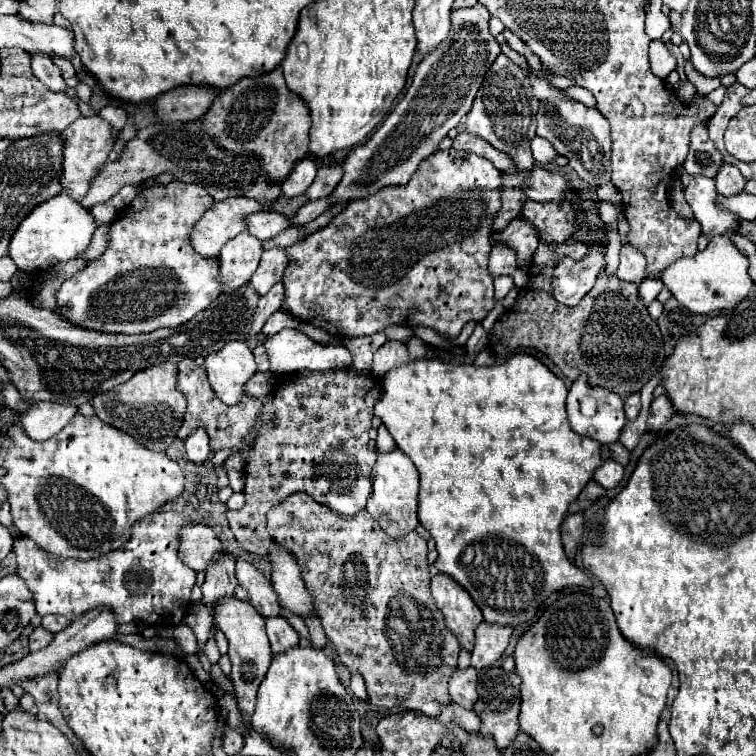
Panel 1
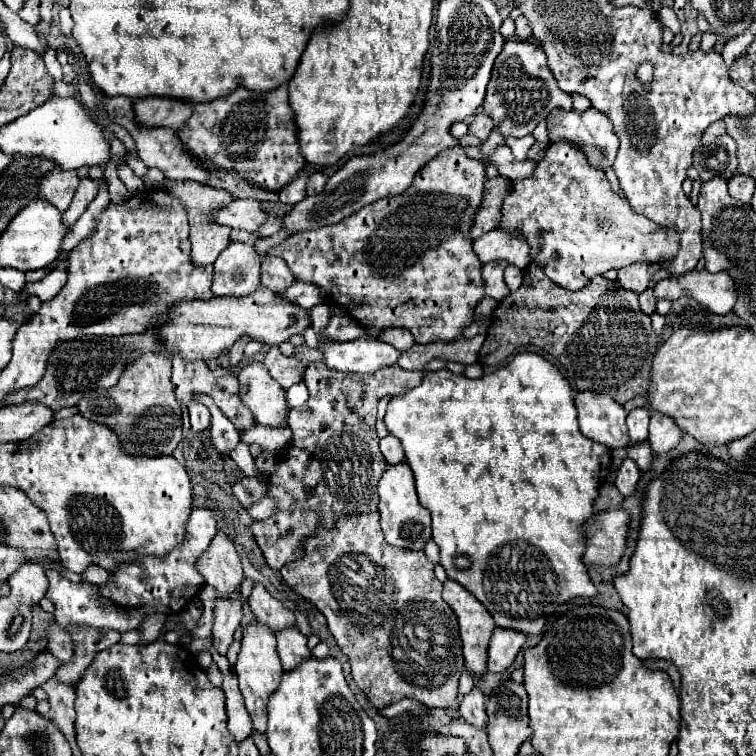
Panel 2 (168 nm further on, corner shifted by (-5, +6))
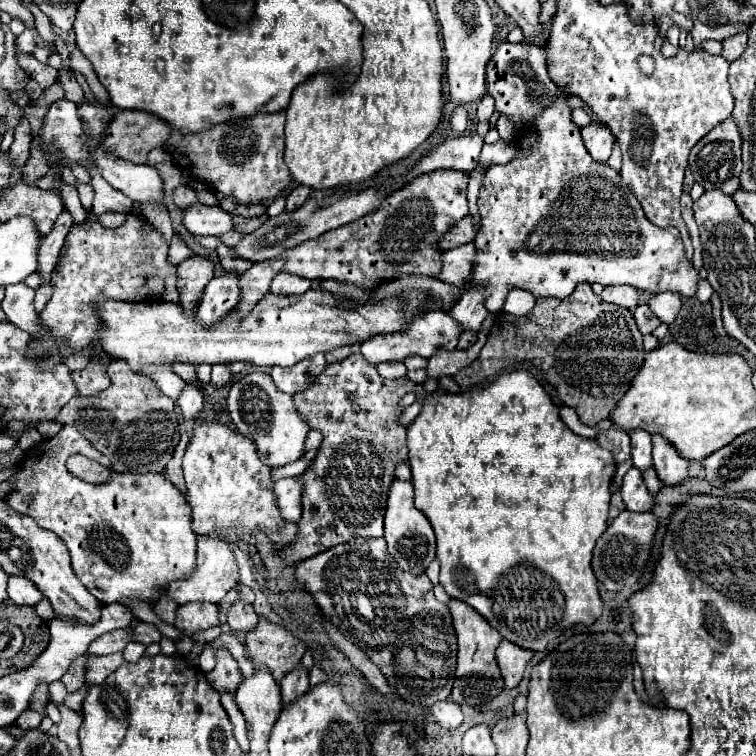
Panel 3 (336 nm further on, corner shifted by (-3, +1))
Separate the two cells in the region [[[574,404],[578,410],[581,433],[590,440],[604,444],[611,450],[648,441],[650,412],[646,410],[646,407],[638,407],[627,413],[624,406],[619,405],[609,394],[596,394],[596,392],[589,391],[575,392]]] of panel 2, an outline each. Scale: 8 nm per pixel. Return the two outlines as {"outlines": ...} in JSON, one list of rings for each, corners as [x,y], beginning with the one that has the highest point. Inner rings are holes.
{"outlines":[[[[575,392],[574,404],[578,410],[581,433],[587,438],[604,444],[611,450],[630,445],[626,425],[627,412],[609,394]]],[[[638,407],[627,413],[626,425],[630,444],[639,444],[648,441],[648,426],[650,423],[650,412],[646,407]]]]}

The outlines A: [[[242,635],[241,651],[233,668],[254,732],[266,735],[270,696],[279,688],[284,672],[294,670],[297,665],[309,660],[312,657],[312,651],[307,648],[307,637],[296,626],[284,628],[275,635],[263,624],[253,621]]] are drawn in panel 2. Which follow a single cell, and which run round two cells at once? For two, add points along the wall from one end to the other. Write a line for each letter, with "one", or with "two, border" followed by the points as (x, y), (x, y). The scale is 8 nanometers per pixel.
A: two, border (276, 635), (276, 652), (284, 671)

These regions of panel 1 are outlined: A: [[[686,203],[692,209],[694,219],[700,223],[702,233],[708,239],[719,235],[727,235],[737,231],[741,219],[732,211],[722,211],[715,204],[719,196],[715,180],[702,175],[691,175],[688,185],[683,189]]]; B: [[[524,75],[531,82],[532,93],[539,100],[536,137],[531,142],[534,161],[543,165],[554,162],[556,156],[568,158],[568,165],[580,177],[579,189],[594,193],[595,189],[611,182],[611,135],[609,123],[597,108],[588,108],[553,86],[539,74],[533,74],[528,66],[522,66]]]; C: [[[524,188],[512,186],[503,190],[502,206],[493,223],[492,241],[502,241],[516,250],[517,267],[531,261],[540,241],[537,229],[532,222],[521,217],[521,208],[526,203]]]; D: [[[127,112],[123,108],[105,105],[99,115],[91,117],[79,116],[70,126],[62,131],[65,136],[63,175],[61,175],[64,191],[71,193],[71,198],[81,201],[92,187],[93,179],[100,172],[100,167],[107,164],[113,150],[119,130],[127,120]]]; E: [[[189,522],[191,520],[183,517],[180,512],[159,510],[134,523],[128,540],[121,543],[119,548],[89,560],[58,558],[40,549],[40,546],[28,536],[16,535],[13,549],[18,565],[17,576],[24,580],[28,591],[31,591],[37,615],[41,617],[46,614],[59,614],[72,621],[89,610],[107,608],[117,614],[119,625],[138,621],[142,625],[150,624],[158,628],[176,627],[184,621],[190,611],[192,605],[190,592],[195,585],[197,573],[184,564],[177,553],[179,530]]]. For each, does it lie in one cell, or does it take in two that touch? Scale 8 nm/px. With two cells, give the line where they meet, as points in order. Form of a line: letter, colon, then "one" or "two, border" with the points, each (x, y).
A: one
B: two, border (537, 135), (546, 139), (558, 155)
C: two, border (520, 217), (515, 217), (504, 227), (494, 232)
D: two, border (98, 116), (101, 116), (109, 124), (115, 139)
E: one

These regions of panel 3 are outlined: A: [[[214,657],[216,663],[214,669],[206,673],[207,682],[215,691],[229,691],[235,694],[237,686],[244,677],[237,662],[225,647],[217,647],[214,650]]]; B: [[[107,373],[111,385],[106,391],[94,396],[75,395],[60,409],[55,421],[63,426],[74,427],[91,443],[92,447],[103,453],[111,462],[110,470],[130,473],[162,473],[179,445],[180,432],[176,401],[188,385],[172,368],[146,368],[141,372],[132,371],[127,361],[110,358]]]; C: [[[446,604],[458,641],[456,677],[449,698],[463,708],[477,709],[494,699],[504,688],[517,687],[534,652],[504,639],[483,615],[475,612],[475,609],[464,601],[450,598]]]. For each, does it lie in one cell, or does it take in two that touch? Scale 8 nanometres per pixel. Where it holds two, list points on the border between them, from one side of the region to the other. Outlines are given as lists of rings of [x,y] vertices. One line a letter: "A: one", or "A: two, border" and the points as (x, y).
A: one
B: two, border (140, 372), (149, 376), (175, 402)
C: two, border (503, 639), (498, 643), (494, 651), (494, 658), (505, 687)

